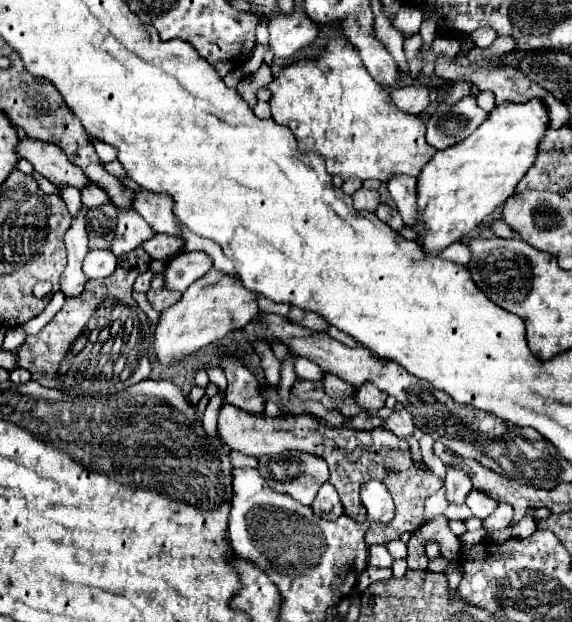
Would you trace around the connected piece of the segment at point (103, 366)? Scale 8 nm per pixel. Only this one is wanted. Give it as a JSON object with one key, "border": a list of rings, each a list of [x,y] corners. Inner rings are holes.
{"border":[[[143,248],[131,250],[131,254],[119,258],[117,270],[109,278],[87,280],[85,290],[75,298],[67,298],[63,308],[39,334],[27,336],[27,340],[19,348],[19,364],[21,368],[31,372],[31,380],[47,388],[57,388],[69,394],[89,394],[89,396],[101,396],[101,394],[105,396],[121,392],[127,386],[147,380],[151,374],[149,346],[153,342],[153,334],[149,318],[145,316],[145,312],[139,310],[137,302],[133,300],[133,282],[139,274],[149,270],[149,264],[151,256]]]}

